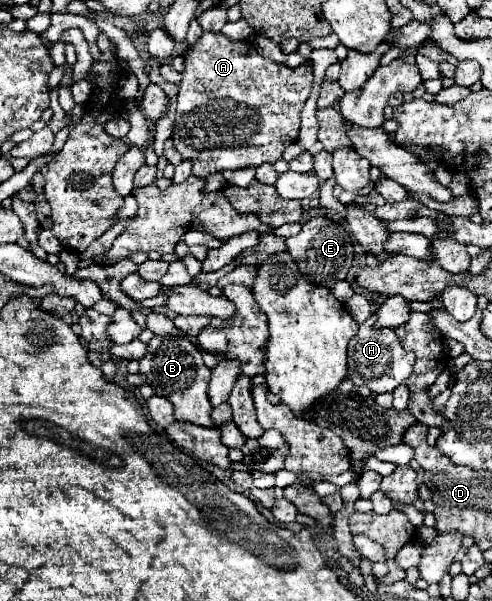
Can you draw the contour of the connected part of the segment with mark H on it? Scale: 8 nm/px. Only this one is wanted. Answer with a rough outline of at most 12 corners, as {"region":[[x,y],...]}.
{"region":[[359,325],[349,379],[387,393],[413,371],[395,331]]}

